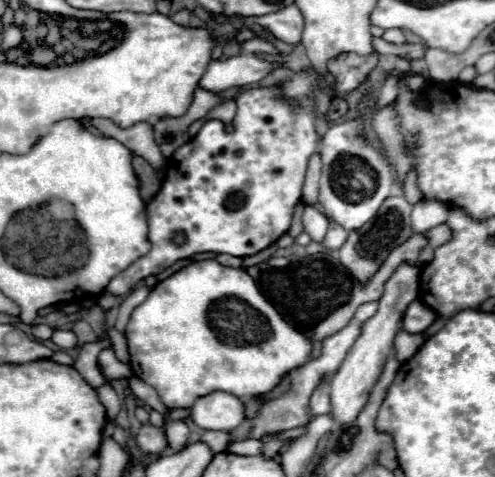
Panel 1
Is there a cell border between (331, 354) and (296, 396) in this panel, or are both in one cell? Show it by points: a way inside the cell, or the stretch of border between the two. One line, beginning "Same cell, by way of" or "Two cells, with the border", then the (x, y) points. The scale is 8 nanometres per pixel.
Same cell, by way of (310, 370)

